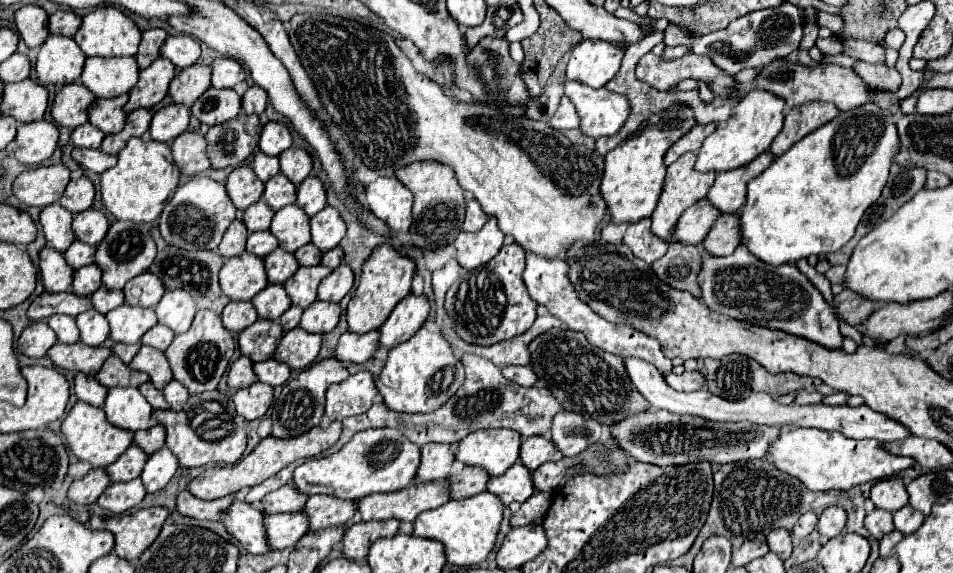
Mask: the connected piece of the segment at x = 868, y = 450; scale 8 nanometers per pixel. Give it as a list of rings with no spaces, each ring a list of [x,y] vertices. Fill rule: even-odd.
[[[787,428],[781,432],[779,440],[771,444],[767,454],[775,468],[797,476],[811,490],[839,490],[847,492],[857,484],[875,482],[891,478],[917,462],[909,456],[895,456],[887,452],[877,440],[853,440],[841,432],[829,432],[819,428]]]

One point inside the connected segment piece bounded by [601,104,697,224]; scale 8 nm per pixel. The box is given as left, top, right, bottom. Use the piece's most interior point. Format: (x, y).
(634, 174)

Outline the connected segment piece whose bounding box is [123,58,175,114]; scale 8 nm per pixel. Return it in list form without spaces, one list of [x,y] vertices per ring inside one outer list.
[[[157,58],[149,68],[139,72],[139,82],[129,92],[129,102],[125,104],[125,112],[133,112],[137,108],[153,108],[167,96],[169,82],[175,74],[175,66],[165,60]]]

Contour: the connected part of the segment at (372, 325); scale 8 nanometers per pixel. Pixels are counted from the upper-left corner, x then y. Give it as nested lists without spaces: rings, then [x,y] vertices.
[[[385,242],[383,246],[377,246],[369,254],[369,258],[363,262],[359,286],[355,288],[353,298],[349,300],[349,306],[345,312],[349,330],[357,332],[357,334],[365,334],[365,332],[381,328],[381,324],[389,318],[389,314],[397,306],[397,302],[401,298],[405,298],[405,294],[411,292],[413,272],[415,272],[415,262],[411,258],[407,258],[405,254],[397,252],[389,242]]]

